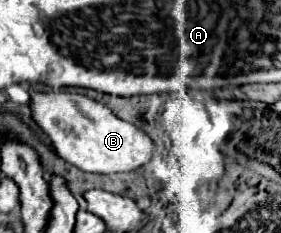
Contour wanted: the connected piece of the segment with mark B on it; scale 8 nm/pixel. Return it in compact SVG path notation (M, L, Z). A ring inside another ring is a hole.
M24 85L30 93L30 117L48 135L54 149L62 159L74 167L90 173L118 173L134 171L148 163L154 155L152 139L132 123L118 119L106 105L86 97L64 91L36 93Z

